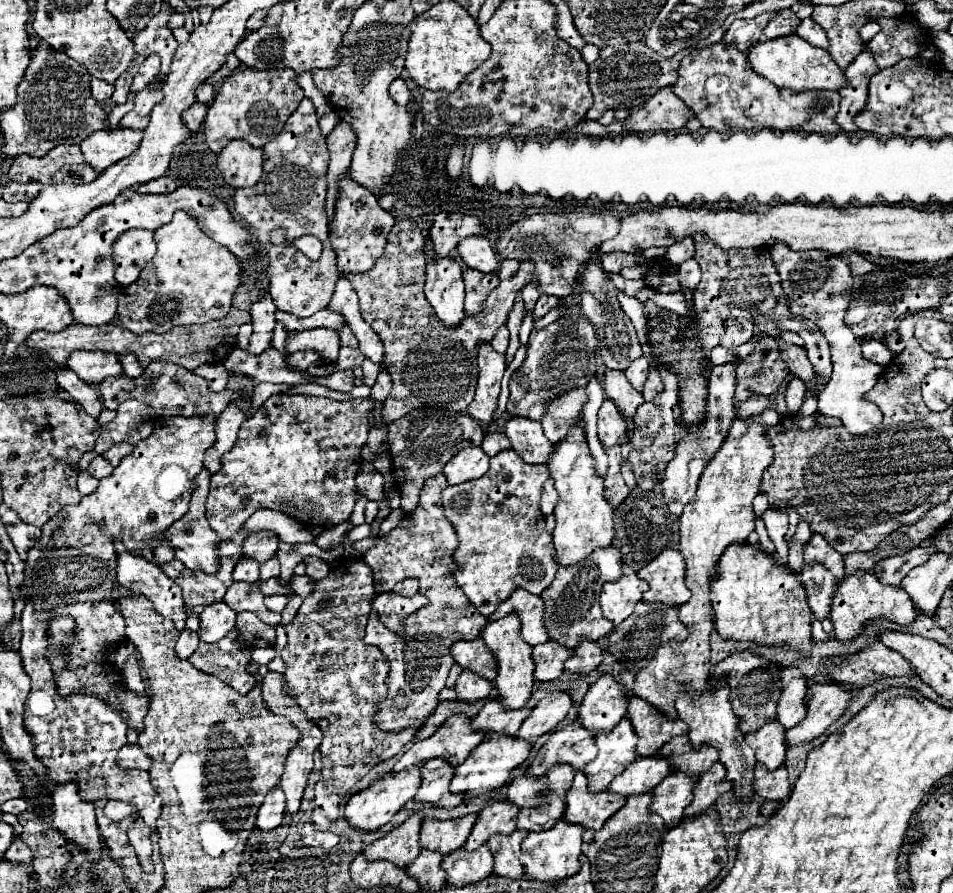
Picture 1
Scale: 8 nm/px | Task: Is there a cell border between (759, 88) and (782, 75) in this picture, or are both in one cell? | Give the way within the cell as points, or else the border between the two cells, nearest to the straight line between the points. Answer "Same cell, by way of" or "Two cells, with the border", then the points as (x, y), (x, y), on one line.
Two cells, with the border (746, 53), (751, 69), (757, 75), (768, 79), (768, 82), (774, 83), (777, 87), (786, 87), (788, 90), (800, 93), (806, 90), (838, 91)

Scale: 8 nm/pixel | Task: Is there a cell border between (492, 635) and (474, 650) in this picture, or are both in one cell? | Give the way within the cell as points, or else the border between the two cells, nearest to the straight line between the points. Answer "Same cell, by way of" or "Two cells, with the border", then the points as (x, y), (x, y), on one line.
Two cells, with the border (480, 638), (483, 639), (485, 645), (491, 650), (491, 653), (494, 653), (495, 656), (495, 661), (497, 664), (497, 676), (493, 681)

